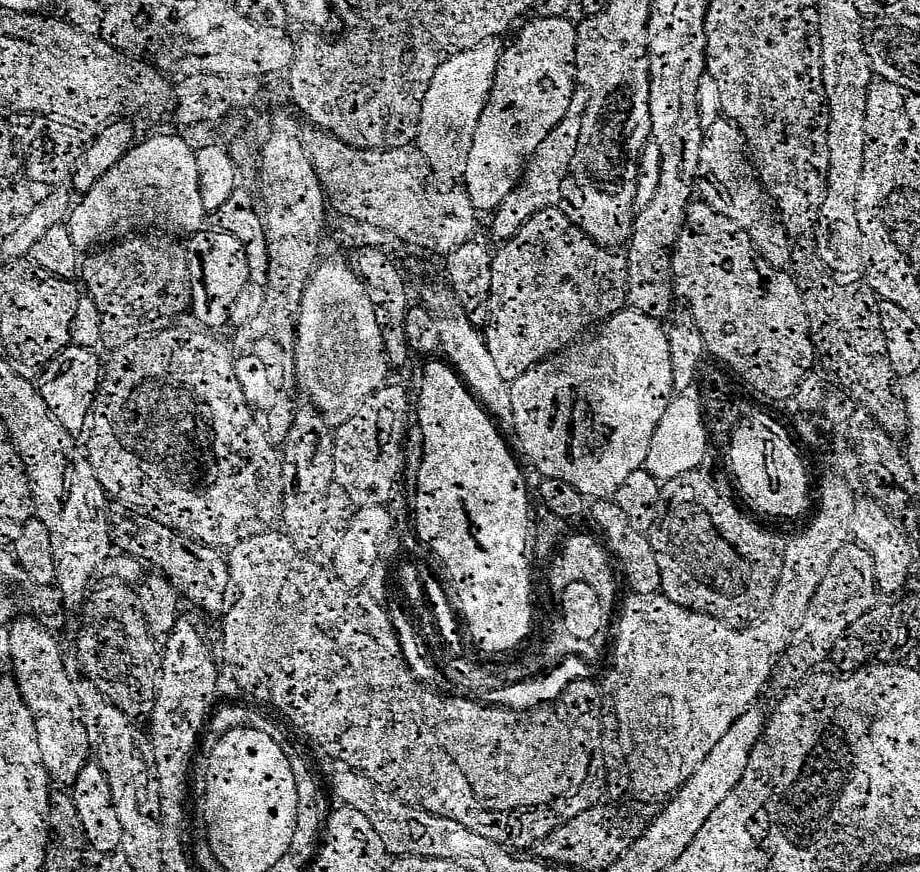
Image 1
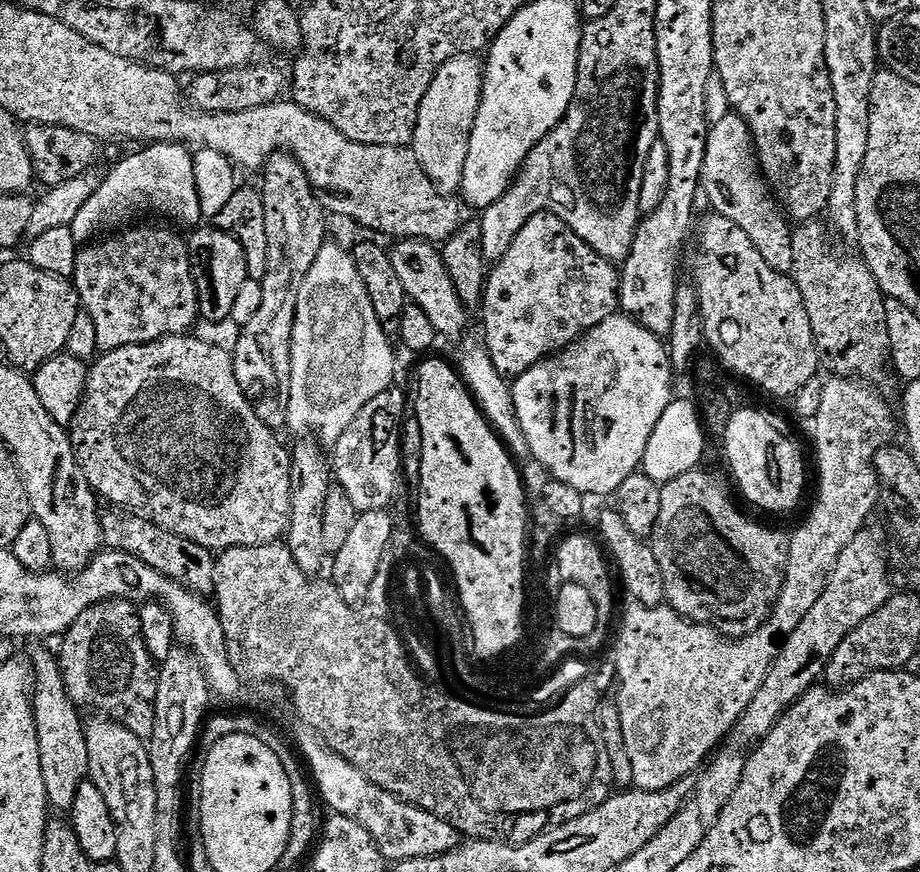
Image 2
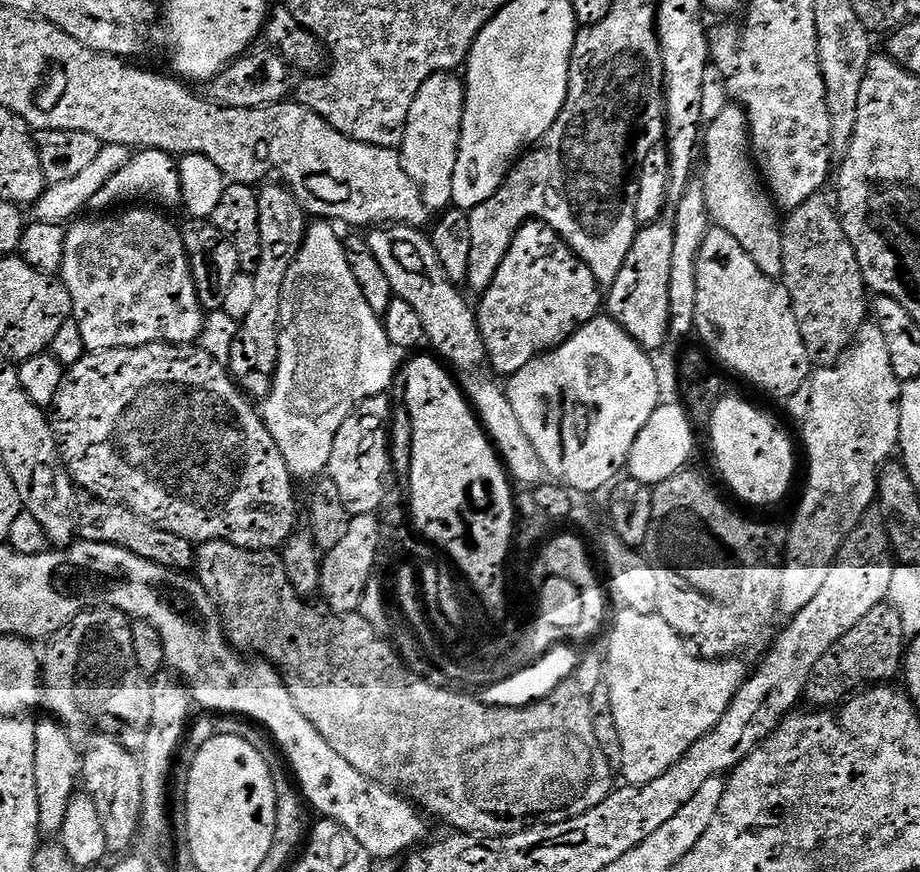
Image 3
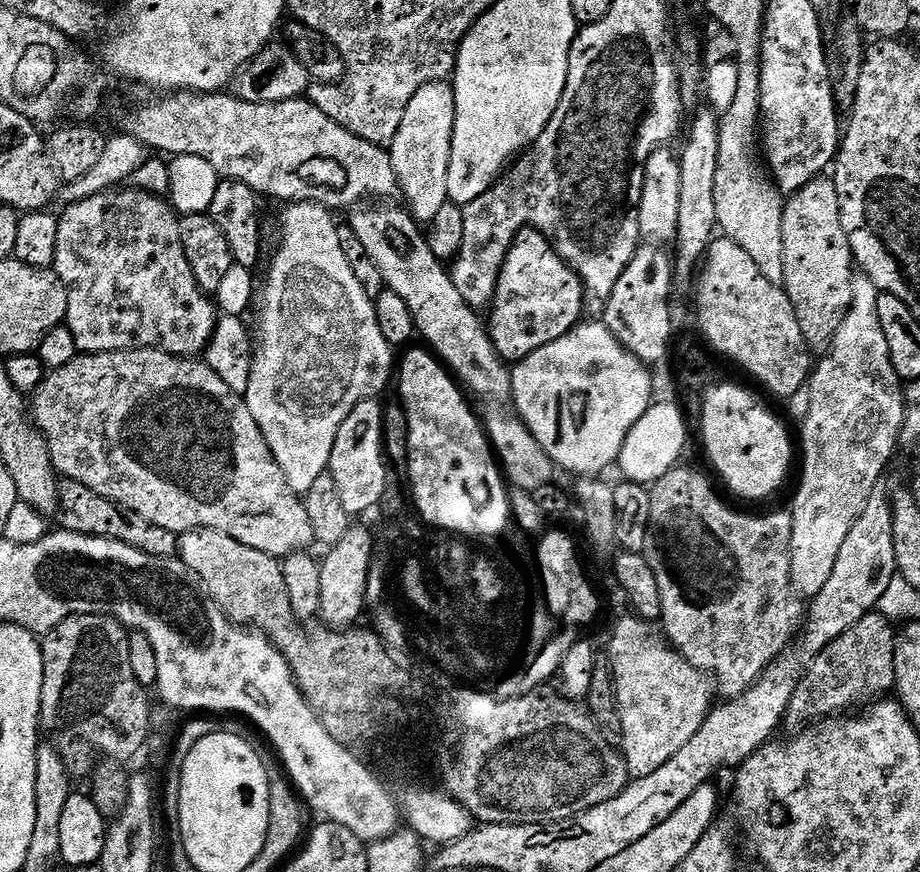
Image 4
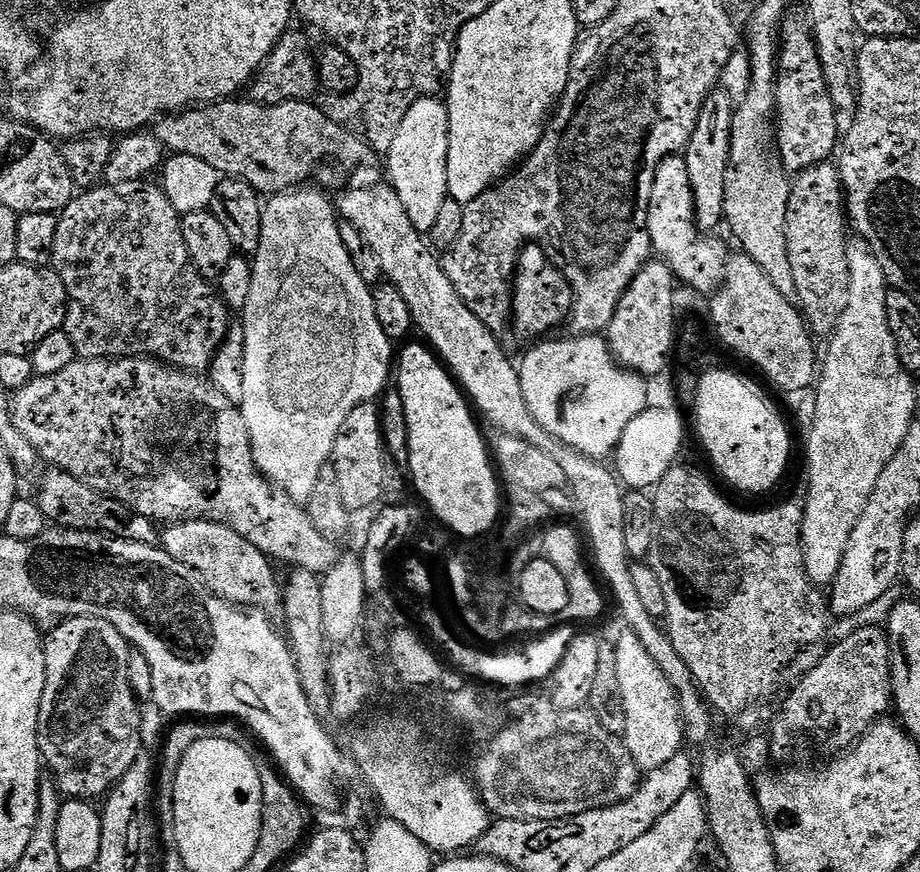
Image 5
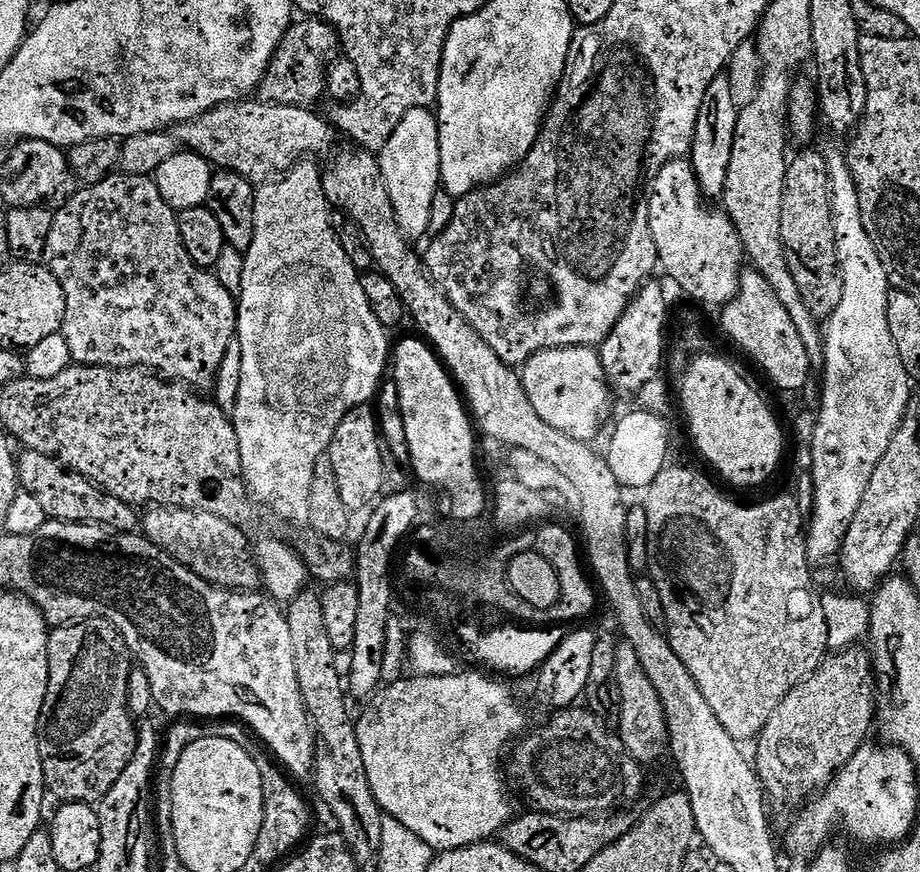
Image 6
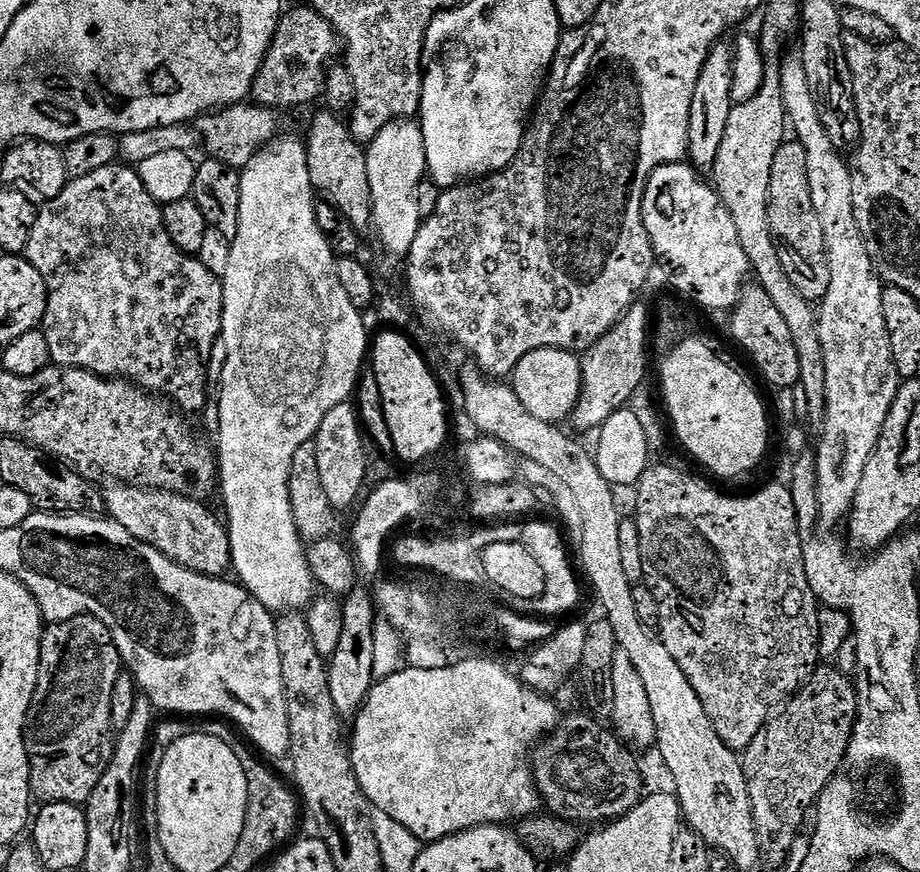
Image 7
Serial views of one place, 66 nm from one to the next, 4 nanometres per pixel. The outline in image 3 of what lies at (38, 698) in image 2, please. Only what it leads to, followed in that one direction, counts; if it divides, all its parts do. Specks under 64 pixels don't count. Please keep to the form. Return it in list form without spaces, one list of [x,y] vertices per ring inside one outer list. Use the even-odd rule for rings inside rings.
[[[52,718],[47,719],[41,719],[36,726],[34,778],[40,803],[40,831],[45,837],[52,838],[60,832],[66,818],[66,806],[78,791],[78,781],[82,776],[82,752],[79,747],[76,749],[72,745],[68,737],[71,735],[63,724]]]

